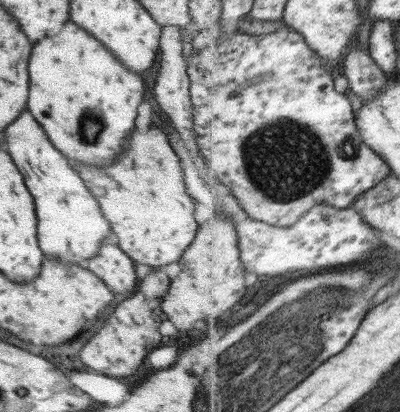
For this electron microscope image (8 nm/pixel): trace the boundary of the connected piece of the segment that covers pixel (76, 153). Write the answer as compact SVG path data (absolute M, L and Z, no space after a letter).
M71 20L61 26L59 34L45 36L32 46L26 68L29 78L26 108L43 128L47 140L65 156L69 165L81 162L83 166L103 168L111 164L115 156L125 150L125 140L133 130L137 106L143 98L141 76L133 76L99 40L75 26Z

